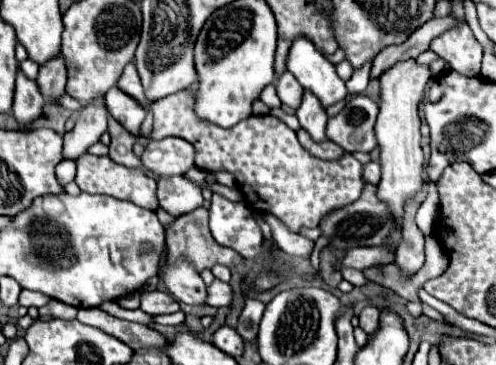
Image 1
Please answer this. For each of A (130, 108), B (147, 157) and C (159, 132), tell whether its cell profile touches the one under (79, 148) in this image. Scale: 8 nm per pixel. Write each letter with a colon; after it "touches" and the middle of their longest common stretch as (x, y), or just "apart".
A: touches (105, 106)
B: apart
C: apart

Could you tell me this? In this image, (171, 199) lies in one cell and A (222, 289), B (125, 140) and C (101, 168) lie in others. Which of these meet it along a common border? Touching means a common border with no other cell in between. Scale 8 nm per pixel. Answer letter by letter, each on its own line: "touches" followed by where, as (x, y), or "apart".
A: apart
B: apart
C: touches (155, 194)

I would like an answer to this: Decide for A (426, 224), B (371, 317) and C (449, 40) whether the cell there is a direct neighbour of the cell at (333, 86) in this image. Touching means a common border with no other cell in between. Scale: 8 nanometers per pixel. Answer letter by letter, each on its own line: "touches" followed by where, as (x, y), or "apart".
A: apart
B: apart
C: apart

